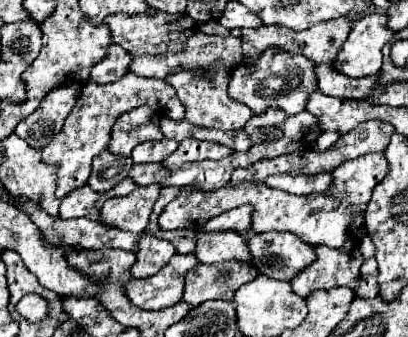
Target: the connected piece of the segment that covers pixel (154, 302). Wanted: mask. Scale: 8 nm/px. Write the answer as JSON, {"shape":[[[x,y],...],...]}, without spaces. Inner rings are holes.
{"shape":[[[175,254],[159,274],[145,280],[131,278],[127,284],[123,284],[125,296],[143,310],[165,310],[169,306],[175,306],[183,294],[185,272],[195,268],[197,264],[199,260],[195,258],[195,254]]]}

